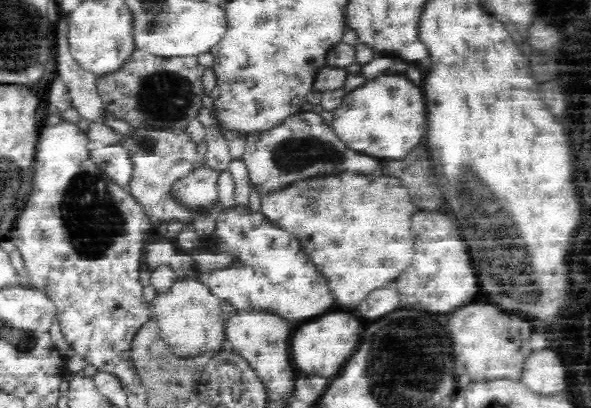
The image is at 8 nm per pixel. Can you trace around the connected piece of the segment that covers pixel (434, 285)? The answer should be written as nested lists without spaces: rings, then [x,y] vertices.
[[[420,211],[412,216],[412,235],[416,241],[412,265],[396,279],[402,305],[418,305],[420,309],[432,313],[450,313],[456,307],[472,303],[480,289],[468,249],[452,219],[440,213]]]

